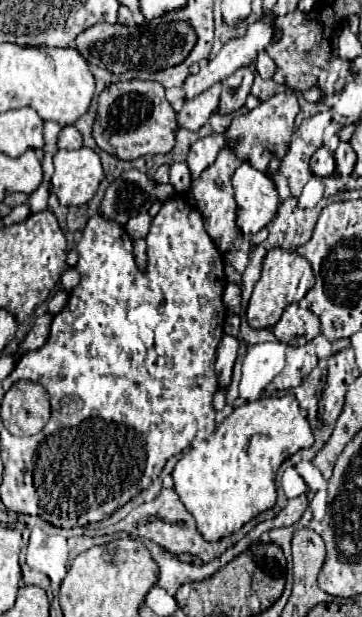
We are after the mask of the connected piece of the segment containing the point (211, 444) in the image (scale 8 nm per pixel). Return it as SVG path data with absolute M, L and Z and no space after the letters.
M295 395L243 403L225 417L211 439L191 447L177 461L173 469L175 491L195 517L199 533L207 541L219 541L275 505L275 475L281 463L311 443L313 433L299 413Z

